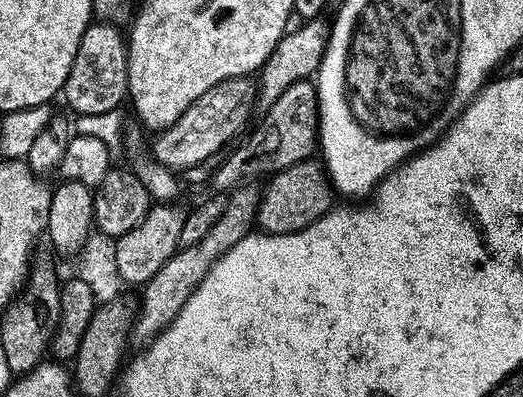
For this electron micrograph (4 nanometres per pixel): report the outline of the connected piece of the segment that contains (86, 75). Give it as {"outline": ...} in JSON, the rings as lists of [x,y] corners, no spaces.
{"outline":[[[96,20],[88,25],[86,32],[82,32],[62,98],[68,101],[72,114],[76,116],[119,110],[125,105],[128,98],[128,43],[121,27]]]}

